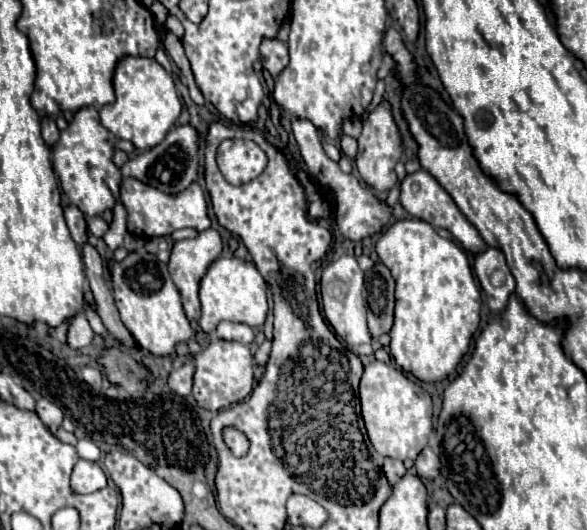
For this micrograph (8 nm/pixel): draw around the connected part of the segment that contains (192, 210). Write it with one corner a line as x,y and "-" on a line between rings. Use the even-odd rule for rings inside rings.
124,178
120,186
120,202
128,210
128,230
142,238
170,236
174,230
180,228
196,228
200,232
210,228
204,192
196,182
190,184
186,192
178,192
178,196
166,196
166,192
158,192
158,188
150,188
140,180

